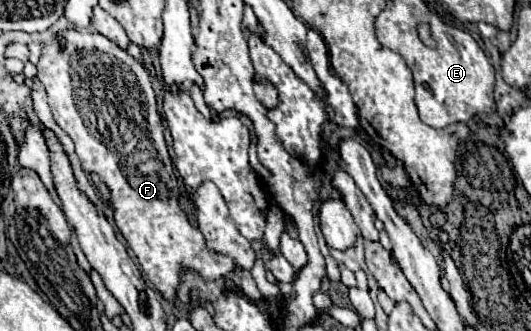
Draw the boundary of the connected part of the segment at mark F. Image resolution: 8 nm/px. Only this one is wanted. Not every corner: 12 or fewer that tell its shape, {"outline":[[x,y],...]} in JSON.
{"outline":[[96,31],[36,67],[82,169],[112,191],[140,271],[174,301],[218,279],[180,211],[146,69]]}

